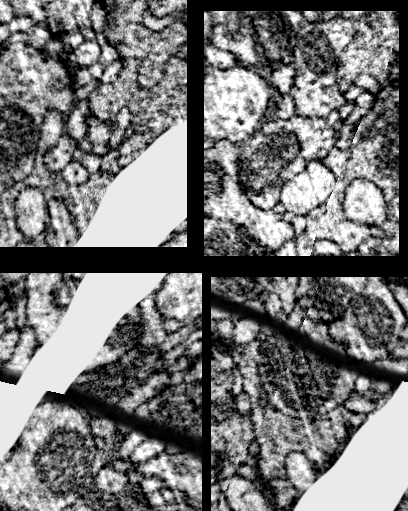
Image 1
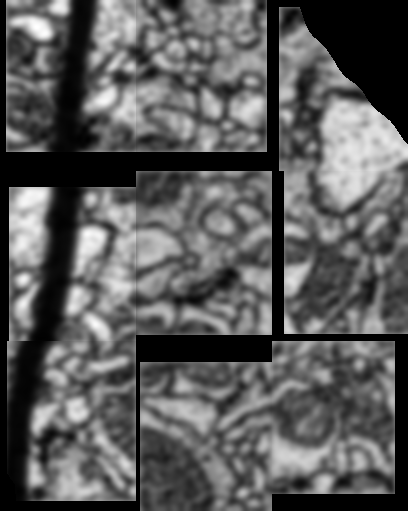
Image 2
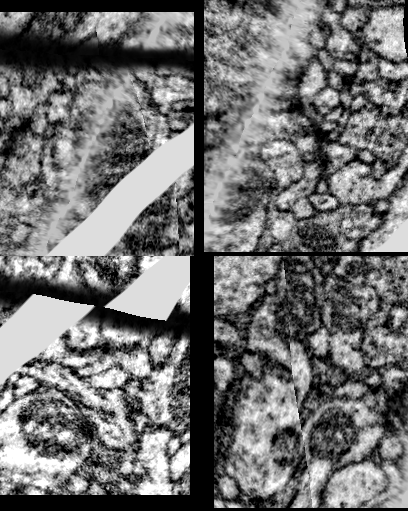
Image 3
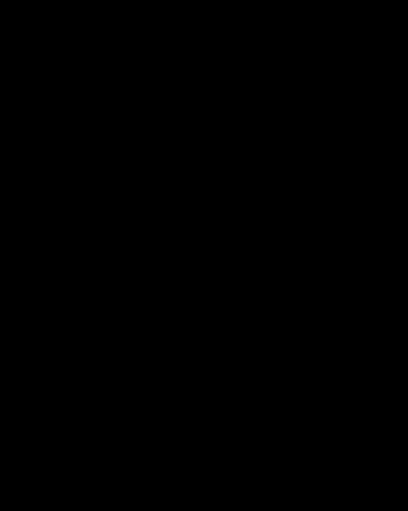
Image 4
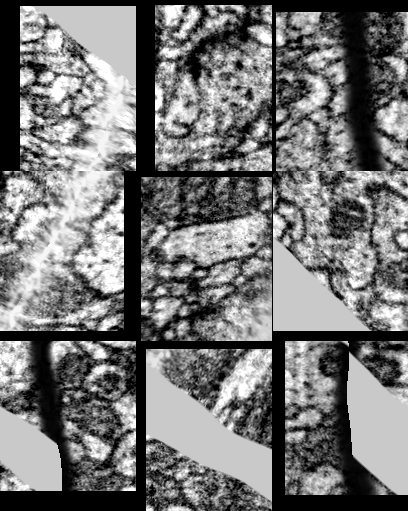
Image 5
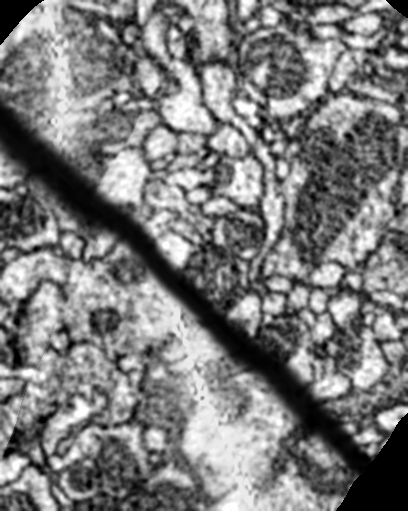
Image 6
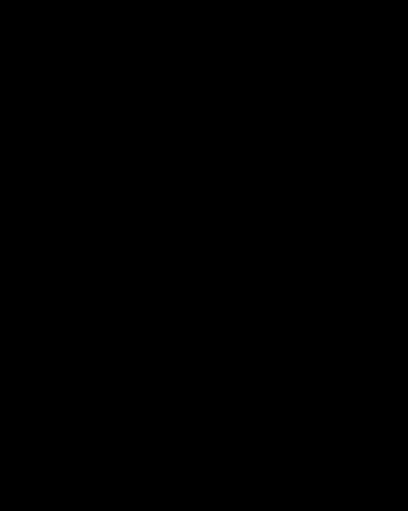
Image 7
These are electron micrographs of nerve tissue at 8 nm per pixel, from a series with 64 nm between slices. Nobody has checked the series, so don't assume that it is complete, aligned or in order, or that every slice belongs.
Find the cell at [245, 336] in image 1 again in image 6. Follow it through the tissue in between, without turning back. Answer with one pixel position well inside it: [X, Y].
[327, 274]

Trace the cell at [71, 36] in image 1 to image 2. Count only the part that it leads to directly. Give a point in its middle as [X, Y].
[159, 60]

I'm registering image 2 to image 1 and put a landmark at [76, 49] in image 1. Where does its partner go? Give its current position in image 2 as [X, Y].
[165, 56]

